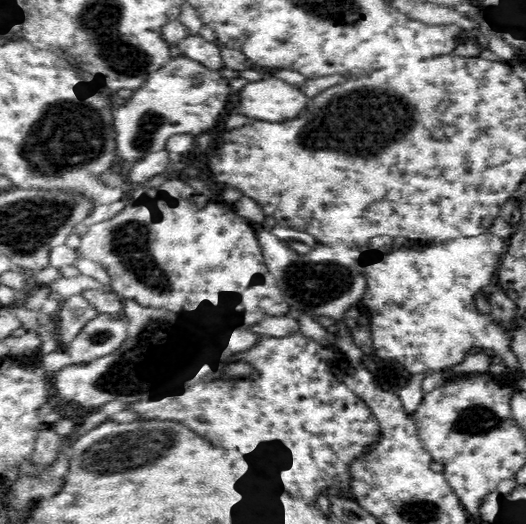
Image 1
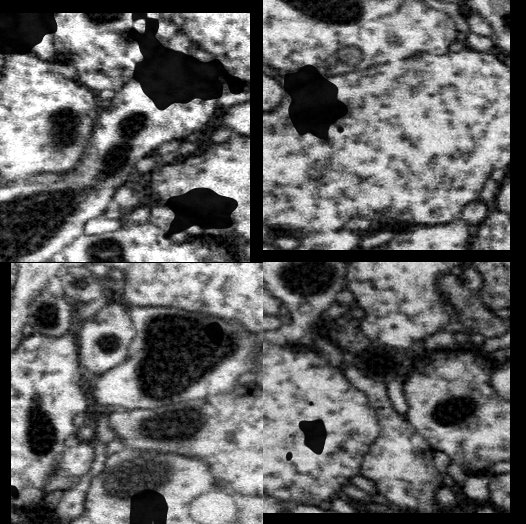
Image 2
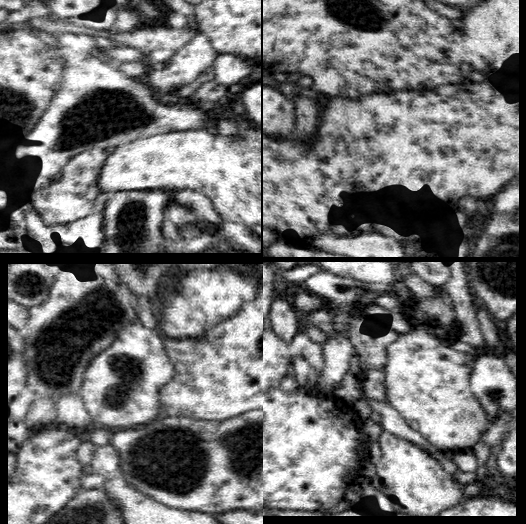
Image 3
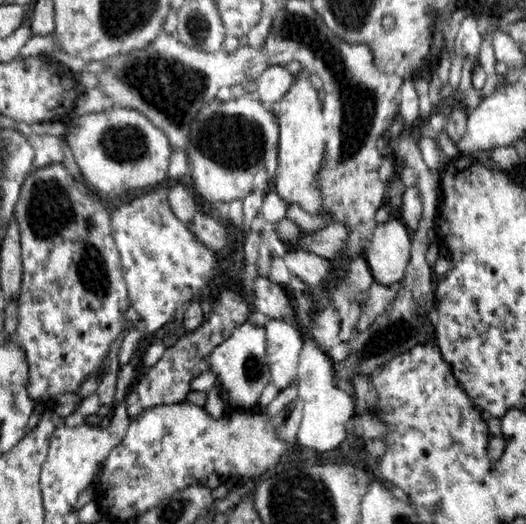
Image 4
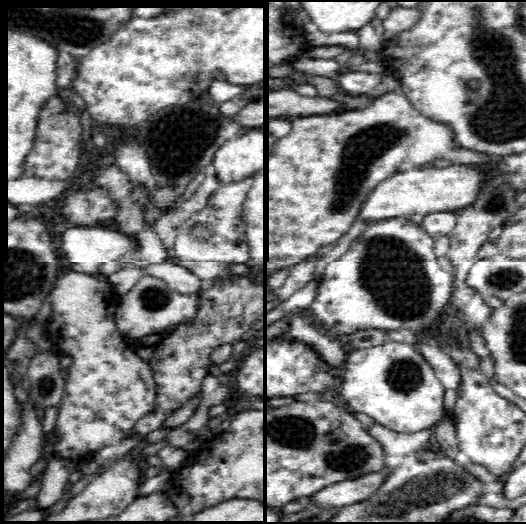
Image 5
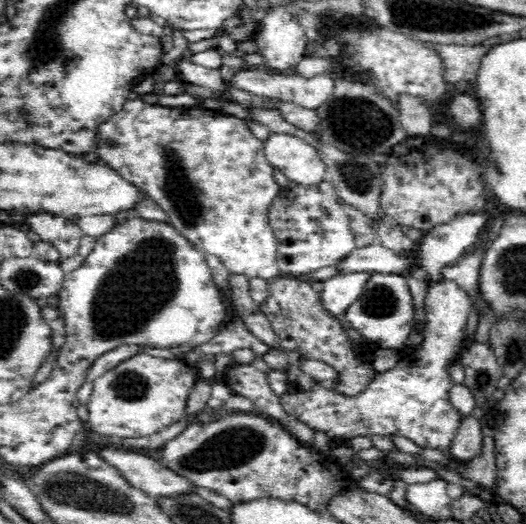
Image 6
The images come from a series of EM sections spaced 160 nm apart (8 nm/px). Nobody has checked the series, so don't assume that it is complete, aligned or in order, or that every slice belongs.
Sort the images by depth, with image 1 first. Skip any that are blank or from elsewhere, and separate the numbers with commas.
1, 2, 3, 4, 5, 6

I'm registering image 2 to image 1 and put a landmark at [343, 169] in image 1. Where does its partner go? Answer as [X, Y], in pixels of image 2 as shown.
[325, 153]

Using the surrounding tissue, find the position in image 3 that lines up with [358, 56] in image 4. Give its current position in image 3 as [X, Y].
[76, 114]

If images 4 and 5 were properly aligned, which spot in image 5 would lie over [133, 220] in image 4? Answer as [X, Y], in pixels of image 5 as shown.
[334, 378]

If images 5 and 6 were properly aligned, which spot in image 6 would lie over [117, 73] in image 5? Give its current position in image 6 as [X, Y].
[415, 66]

